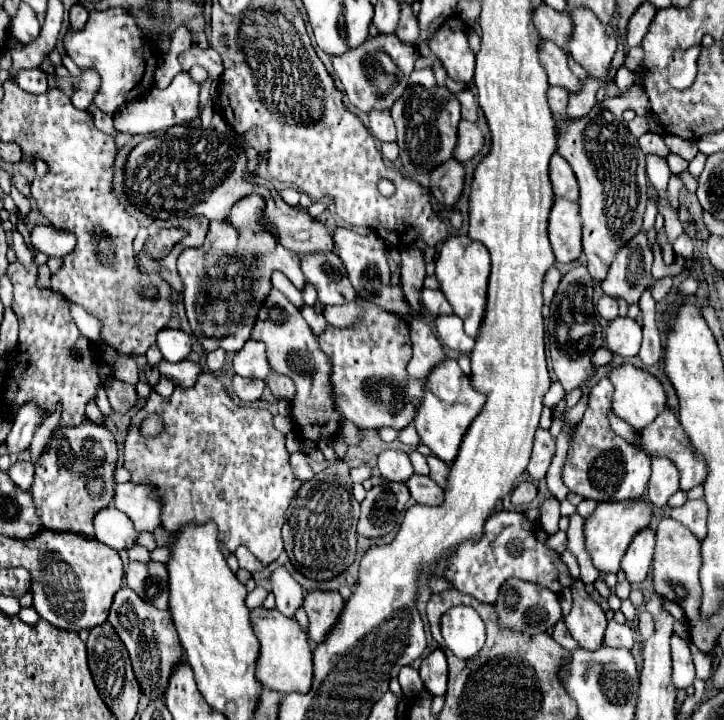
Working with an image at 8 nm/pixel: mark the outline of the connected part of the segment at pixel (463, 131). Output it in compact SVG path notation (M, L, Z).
M462 120L458 124L458 142L454 148L454 158L458 162L466 162L468 158L472 158L474 154L480 152L484 144L484 136L480 132L480 128L468 120Z

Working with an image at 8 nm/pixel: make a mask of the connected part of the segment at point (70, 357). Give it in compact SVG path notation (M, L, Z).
M18 260L10 264L8 276L14 286L14 312L20 322L20 352L16 358L8 360L10 368L6 378L16 380L20 386L16 408L28 400L38 402L48 412L54 412L56 404L62 402L62 422L60 426L76 426L86 418L84 406L94 398L98 384L96 362L100 354L96 344L82 336L68 312L68 306L62 302L62 296L54 290L38 290L36 276L38 268L24 268Z

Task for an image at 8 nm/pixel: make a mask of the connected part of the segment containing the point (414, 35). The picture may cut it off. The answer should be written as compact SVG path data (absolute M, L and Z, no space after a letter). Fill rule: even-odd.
M400 2L400 24L396 28L396 36L404 44L414 44L414 48L418 44L420 24L418 24L418 16L414 14L414 10L408 2Z

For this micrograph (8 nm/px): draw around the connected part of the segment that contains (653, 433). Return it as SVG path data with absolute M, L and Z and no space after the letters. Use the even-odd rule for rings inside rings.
M666 406L664 412L660 412L660 416L656 416L656 420L652 420L652 424L648 424L648 428L644 428L644 432L638 432L638 436L640 436L640 450L644 450L648 456L664 456L676 464L676 468L680 472L680 488L684 492L698 486L700 482L704 482L706 464L688 444L688 438L678 422L678 416L670 406Z

